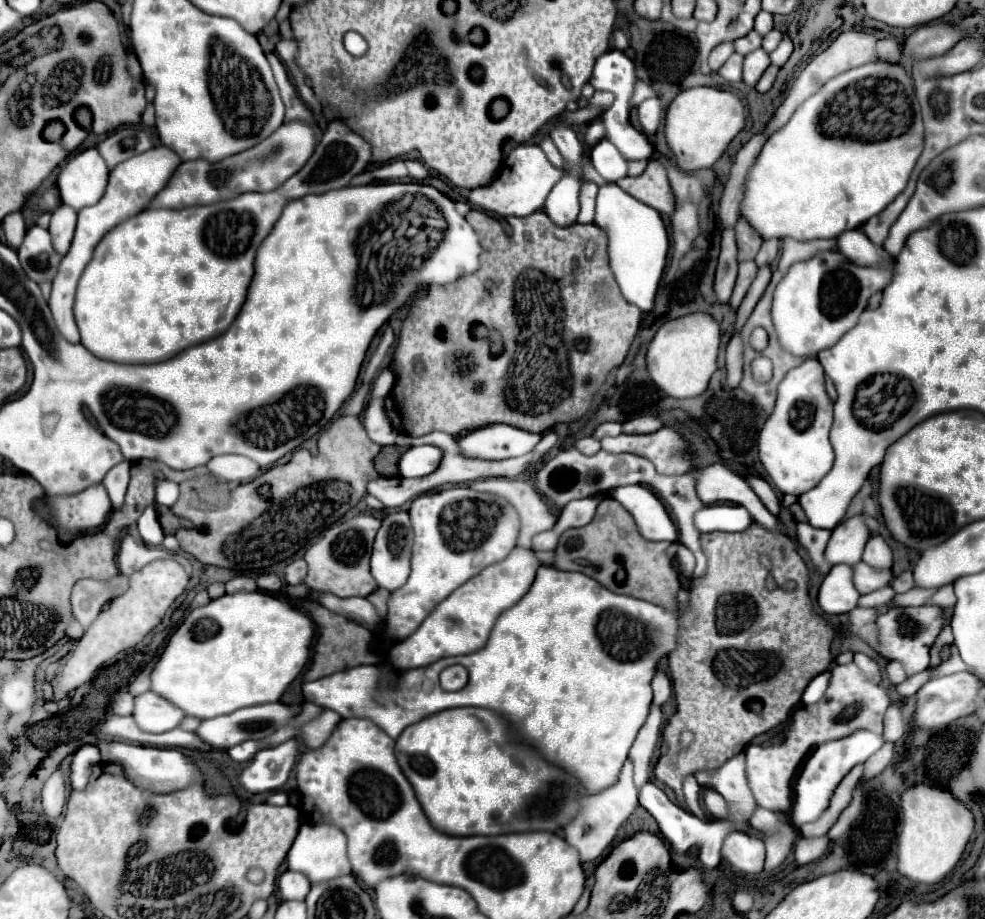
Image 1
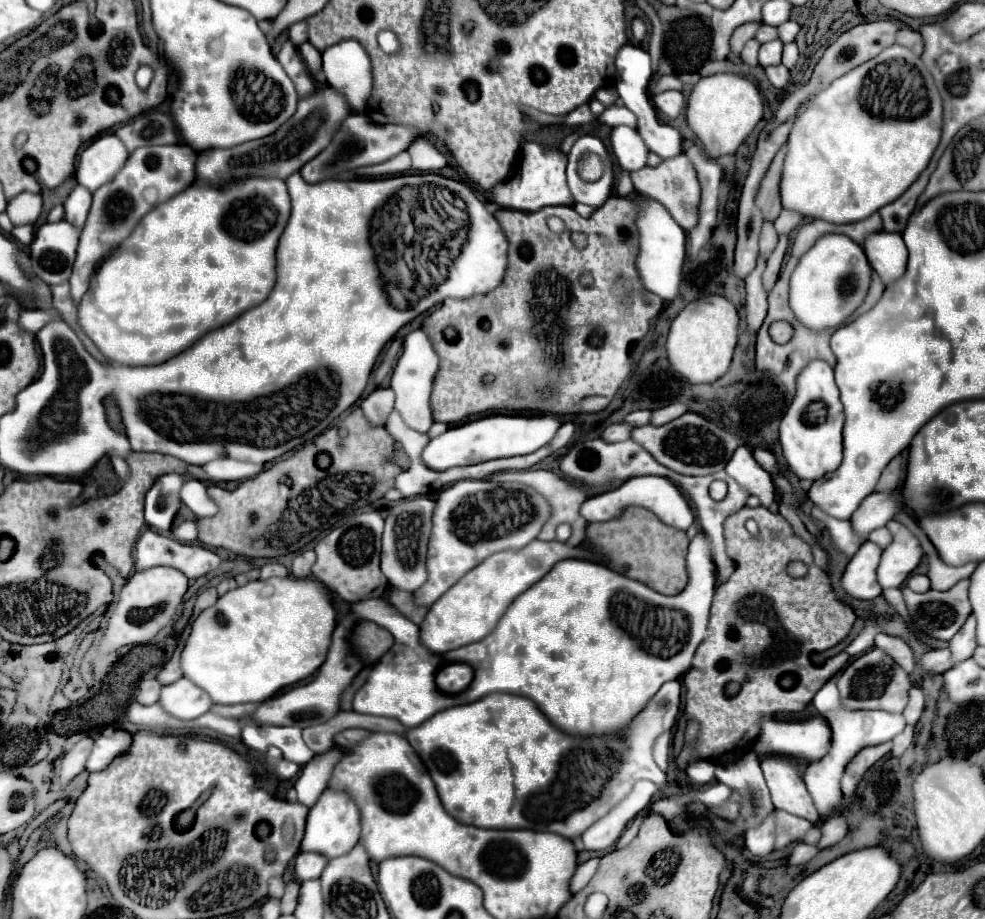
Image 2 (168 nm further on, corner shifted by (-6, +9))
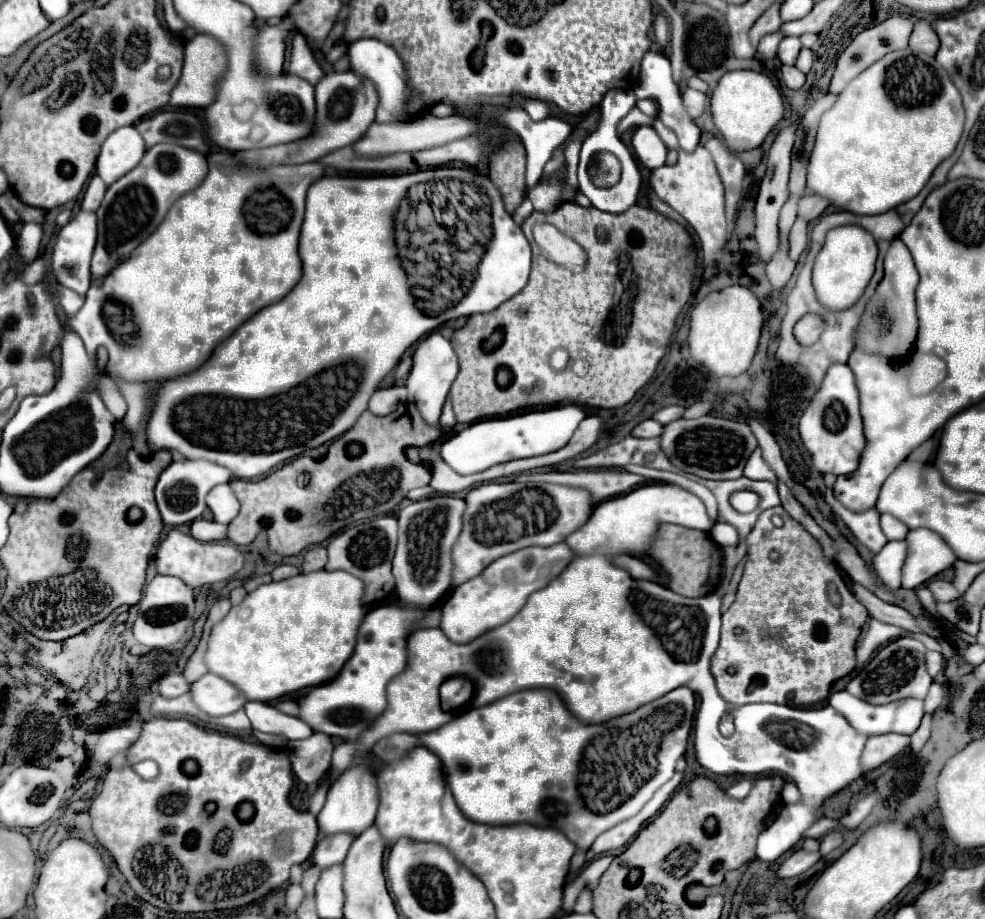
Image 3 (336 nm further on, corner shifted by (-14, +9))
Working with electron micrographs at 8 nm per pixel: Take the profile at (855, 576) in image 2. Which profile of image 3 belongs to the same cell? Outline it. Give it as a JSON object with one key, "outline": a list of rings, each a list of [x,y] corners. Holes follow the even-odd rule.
{"outline":[[[887,542],[871,562],[875,578],[887,588],[897,590],[901,584],[901,566],[905,560],[905,542]]]}

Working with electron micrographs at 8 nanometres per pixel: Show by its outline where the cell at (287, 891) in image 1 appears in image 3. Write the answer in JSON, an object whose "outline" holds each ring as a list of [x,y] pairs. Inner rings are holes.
{"outline":[[[335,834],[335,836],[327,836],[327,838],[319,840],[311,854],[313,866],[317,866],[319,870],[325,870],[335,864],[341,864],[347,856],[351,842],[353,842],[353,838],[347,834]]]}

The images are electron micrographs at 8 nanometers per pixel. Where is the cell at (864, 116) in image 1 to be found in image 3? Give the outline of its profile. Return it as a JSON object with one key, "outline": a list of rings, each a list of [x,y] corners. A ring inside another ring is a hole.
{"outline":[[[911,48],[889,52],[863,70],[837,96],[835,104],[821,116],[811,164],[807,164],[807,190],[827,198],[837,210],[861,216],[875,216],[915,198],[927,184],[931,172],[953,154],[963,132],[961,94],[939,68],[937,60]]]}

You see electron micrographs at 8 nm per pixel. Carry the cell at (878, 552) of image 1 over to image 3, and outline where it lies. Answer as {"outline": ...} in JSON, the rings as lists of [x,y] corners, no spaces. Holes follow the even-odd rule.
{"outline":[[[889,514],[881,516],[881,528],[883,528],[883,534],[887,536],[887,540],[903,540],[909,530],[903,522],[899,522],[897,518],[893,518]]]}

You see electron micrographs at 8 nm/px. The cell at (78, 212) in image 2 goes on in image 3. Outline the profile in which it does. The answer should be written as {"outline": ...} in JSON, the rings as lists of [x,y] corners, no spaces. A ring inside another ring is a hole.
{"outline":[[[93,176],[87,190],[85,190],[85,196],[83,196],[83,202],[81,202],[81,208],[87,210],[87,212],[95,212],[105,196],[105,190],[107,186],[103,184],[103,180],[99,176]]]}

